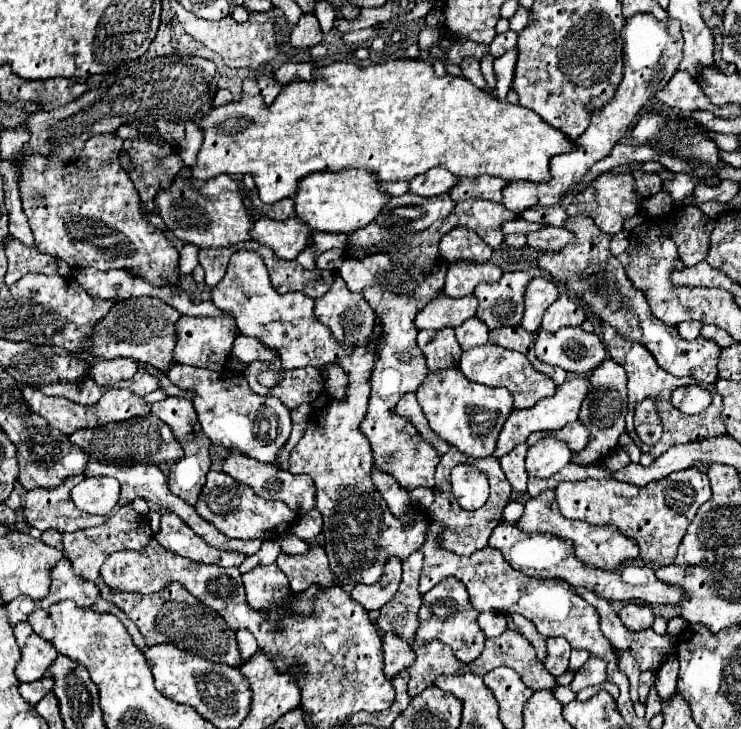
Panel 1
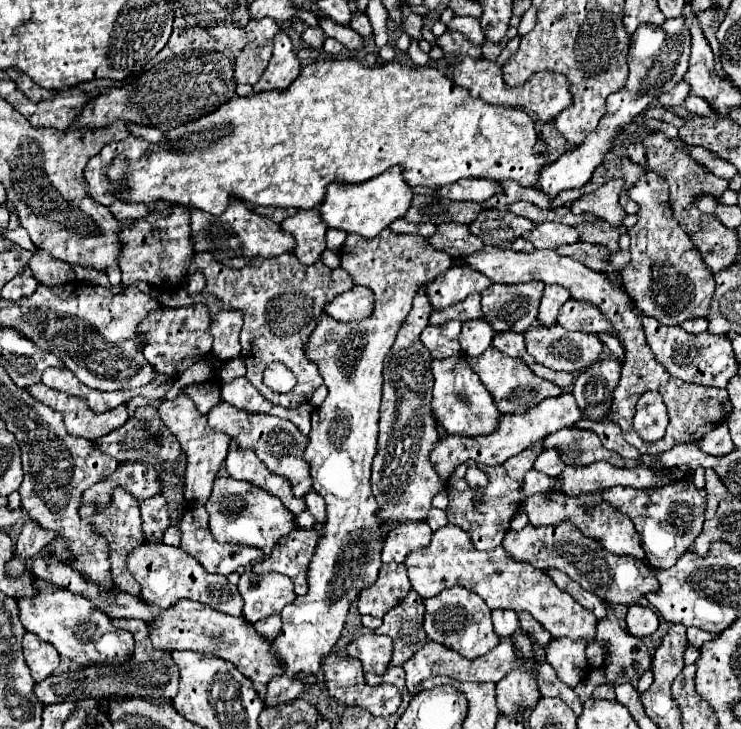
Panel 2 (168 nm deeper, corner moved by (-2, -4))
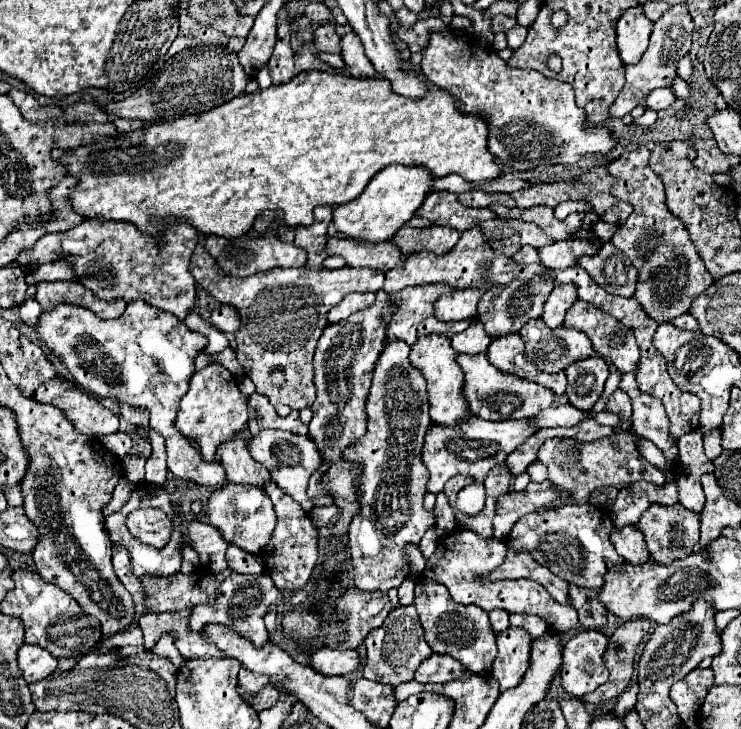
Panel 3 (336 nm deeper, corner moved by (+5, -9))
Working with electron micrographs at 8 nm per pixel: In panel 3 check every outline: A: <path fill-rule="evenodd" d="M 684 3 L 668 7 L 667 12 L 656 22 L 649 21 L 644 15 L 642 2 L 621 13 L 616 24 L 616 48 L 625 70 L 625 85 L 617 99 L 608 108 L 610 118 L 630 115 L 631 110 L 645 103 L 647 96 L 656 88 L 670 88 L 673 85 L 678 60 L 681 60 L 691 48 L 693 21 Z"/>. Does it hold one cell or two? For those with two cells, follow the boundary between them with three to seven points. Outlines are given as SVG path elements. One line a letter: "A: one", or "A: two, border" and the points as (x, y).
A: two, border (654, 22), (647, 47), (640, 55), (638, 61), (624, 65)

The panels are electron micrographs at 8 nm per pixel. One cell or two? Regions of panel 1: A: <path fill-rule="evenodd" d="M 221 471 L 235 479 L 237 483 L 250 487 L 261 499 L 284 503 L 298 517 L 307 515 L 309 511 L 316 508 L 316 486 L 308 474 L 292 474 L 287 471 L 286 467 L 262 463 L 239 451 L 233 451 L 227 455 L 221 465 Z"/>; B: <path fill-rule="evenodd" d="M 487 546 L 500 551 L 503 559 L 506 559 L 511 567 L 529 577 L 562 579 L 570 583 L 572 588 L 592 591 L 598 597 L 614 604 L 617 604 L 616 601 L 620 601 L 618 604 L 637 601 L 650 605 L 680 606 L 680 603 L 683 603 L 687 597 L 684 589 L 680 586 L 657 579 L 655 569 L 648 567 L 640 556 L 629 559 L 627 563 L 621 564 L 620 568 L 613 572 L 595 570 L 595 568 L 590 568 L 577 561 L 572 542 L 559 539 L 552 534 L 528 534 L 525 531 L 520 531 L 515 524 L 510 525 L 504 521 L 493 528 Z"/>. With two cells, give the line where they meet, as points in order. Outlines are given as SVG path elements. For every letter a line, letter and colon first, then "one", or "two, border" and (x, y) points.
A: one
B: one

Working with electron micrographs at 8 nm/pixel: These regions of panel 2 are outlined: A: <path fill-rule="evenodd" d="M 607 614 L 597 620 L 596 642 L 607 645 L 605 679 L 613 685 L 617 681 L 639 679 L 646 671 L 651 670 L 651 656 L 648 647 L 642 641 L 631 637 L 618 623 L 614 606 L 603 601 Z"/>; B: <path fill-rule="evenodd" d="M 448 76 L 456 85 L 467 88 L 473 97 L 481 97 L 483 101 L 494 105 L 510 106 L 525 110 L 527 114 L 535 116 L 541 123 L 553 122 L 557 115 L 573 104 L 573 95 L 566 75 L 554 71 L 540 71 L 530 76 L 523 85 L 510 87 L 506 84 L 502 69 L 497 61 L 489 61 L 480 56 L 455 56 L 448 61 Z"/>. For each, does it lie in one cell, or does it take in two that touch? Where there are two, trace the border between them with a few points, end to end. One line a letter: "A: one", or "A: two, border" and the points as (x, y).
A: one
B: one

